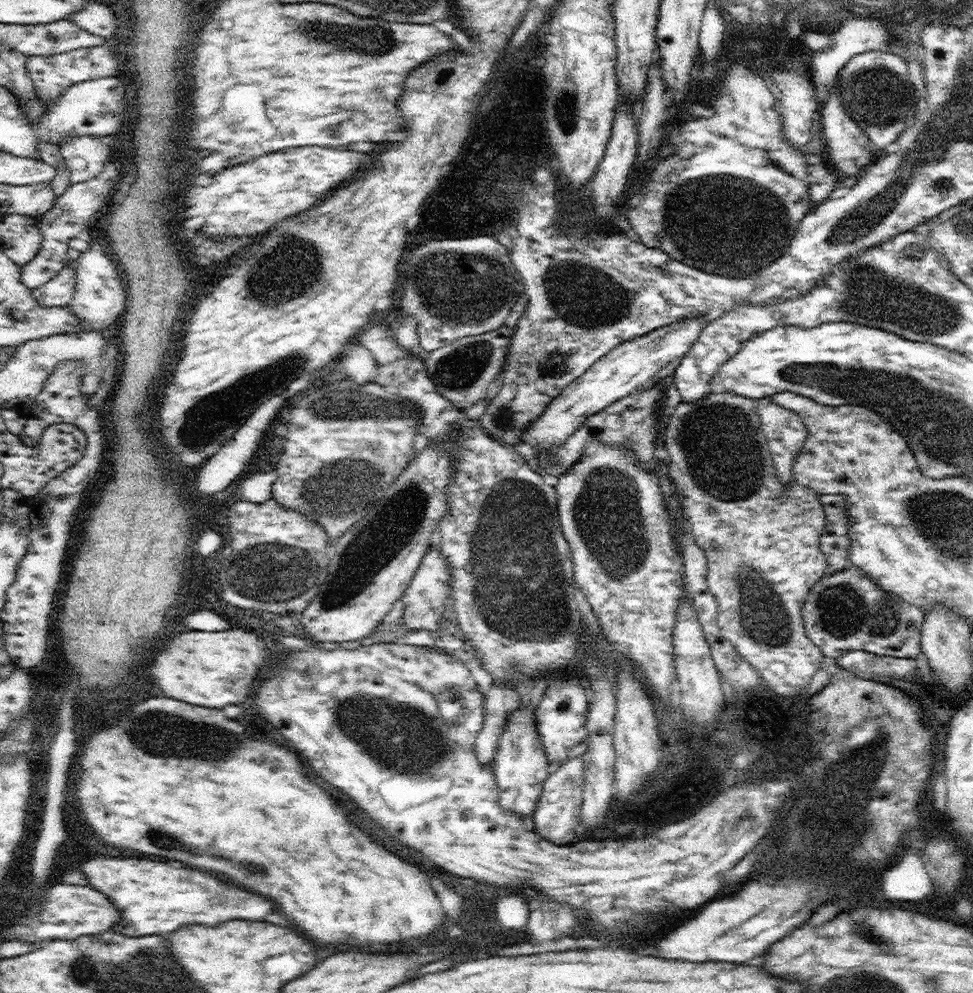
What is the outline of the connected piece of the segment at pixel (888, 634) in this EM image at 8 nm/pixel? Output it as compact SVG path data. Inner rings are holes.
M819 496L825 512L825 526L819 548L825 556L825 572L809 590L801 608L805 634L823 656L841 658L849 650L865 650L879 656L915 660L921 648L921 624L925 612L913 604L897 600L899 596L883 592L869 576L863 576L849 560L849 526L845 512L845 496Z

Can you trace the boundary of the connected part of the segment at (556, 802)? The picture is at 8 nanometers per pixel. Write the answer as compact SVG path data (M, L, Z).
M563 760L561 766L549 774L549 778L543 782L543 792L539 796L539 802L533 810L533 828L535 832L551 844L567 846L575 842L575 826L581 822L581 804L583 804L583 760Z

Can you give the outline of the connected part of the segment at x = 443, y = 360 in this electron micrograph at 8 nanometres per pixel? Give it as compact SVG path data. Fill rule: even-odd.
M523 294L511 308L503 330L495 330L495 332L485 332L479 336L467 336L461 340L453 340L451 344L447 344L445 348L433 350L429 354L429 358L423 362L427 376L431 380L431 384L435 386L435 390L449 400L455 408L463 408L463 406L475 406L477 402L481 402L483 398L489 398L487 394L487 386L493 382L495 374L501 370L501 366L505 364L507 358L507 348L511 346L513 340L513 330L517 328L519 316L525 312L527 306L527 296Z

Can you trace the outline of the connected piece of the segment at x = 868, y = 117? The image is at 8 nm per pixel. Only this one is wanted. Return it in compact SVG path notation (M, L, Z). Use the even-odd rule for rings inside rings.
M869 50L855 54L839 72L837 72L837 88L839 88L839 98L841 104L847 108L847 114L855 122L855 126L861 128L861 132L871 140L873 148L881 152L887 144L895 144L899 140L899 134L907 130L907 126L913 124L913 116L917 114L917 102L919 94L913 90L911 82L907 80L907 60L891 54L889 50Z

